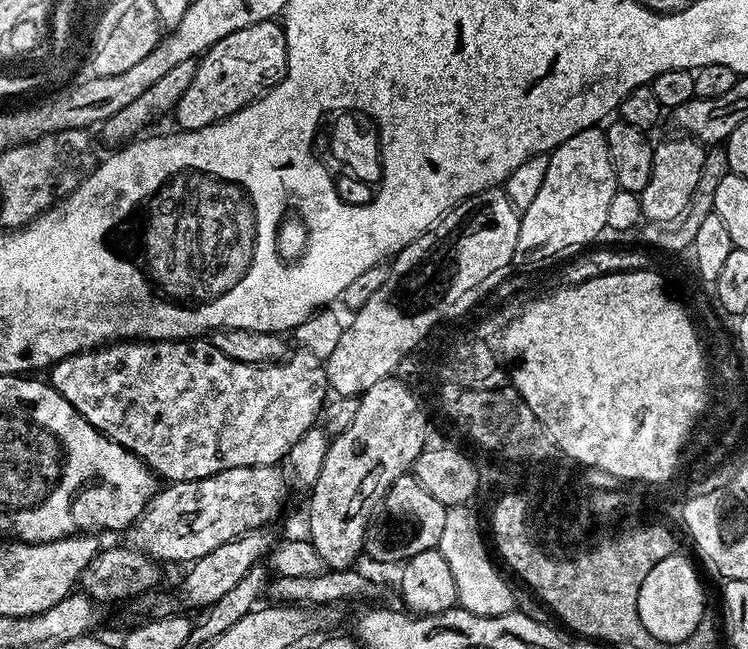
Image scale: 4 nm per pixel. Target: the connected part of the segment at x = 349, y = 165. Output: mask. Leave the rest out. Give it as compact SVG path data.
M346 110L344 116L322 118L322 138L312 141L312 180L322 178L334 194L346 194L358 182L384 182L386 153L380 145L375 117L364 118L358 110Z

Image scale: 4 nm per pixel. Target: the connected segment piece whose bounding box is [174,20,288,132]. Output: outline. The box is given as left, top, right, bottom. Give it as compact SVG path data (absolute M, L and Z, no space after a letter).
M263 20L254 26L226 34L195 61L194 78L178 98L174 117L185 132L197 132L219 120L226 120L253 100L259 100L284 76L288 69L286 38L276 20Z

